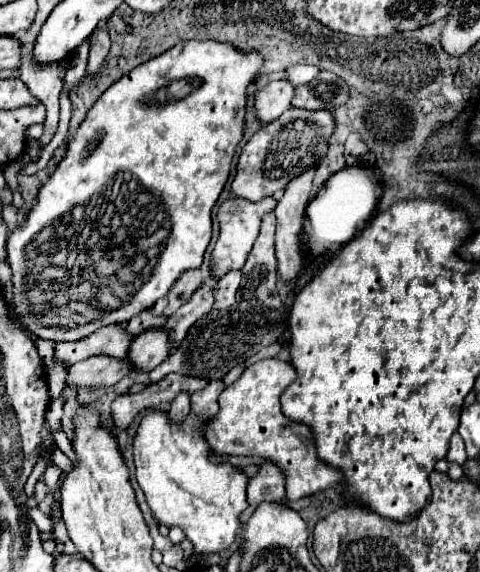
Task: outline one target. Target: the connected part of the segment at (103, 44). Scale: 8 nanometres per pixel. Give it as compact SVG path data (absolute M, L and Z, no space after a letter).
M96 29L90 35L90 59L88 59L88 67L86 73L88 75L96 75L108 55L110 49L110 39L108 39L108 31L106 29Z

